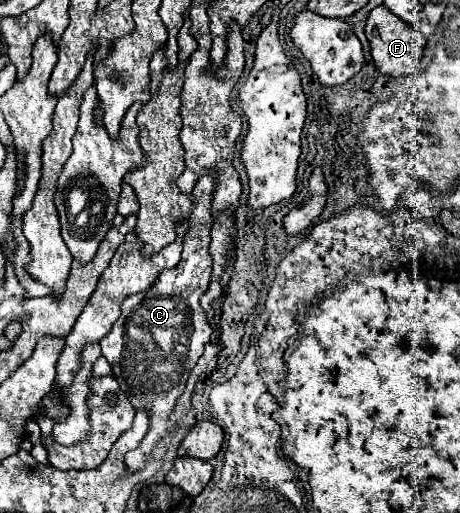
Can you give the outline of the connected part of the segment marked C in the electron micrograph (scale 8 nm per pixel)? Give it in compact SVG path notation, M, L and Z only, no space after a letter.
M201 176L191 192L193 196L193 208L191 208L191 216L189 216L189 230L185 232L183 238L183 254L181 254L181 262L177 268L161 272L159 280L155 280L155 284L151 284L151 288L147 288L147 292L139 292L135 296L127 296L127 300L123 300L121 306L121 316L119 320L113 324L111 332L101 340L101 350L103 356L107 358L107 362L113 368L113 376L117 378L121 390L127 394L129 402L133 404L133 408L143 408L147 410L149 416L149 432L147 436L141 440L141 444L125 454L125 464L129 472L137 472L145 466L147 456L151 454L151 450L155 448L155 444L167 434L167 426L169 416L179 400L179 396L185 392L185 384L189 378L191 368L197 364L199 356L203 354L203 346L207 342L211 342L211 324L205 316L205 310L199 306L199 298L207 292L209 282L211 282L211 254L209 254L209 242L211 242L211 226L213 226L213 214L209 212L211 208L211 200L213 200L213 190L215 190L215 180L211 176Z

